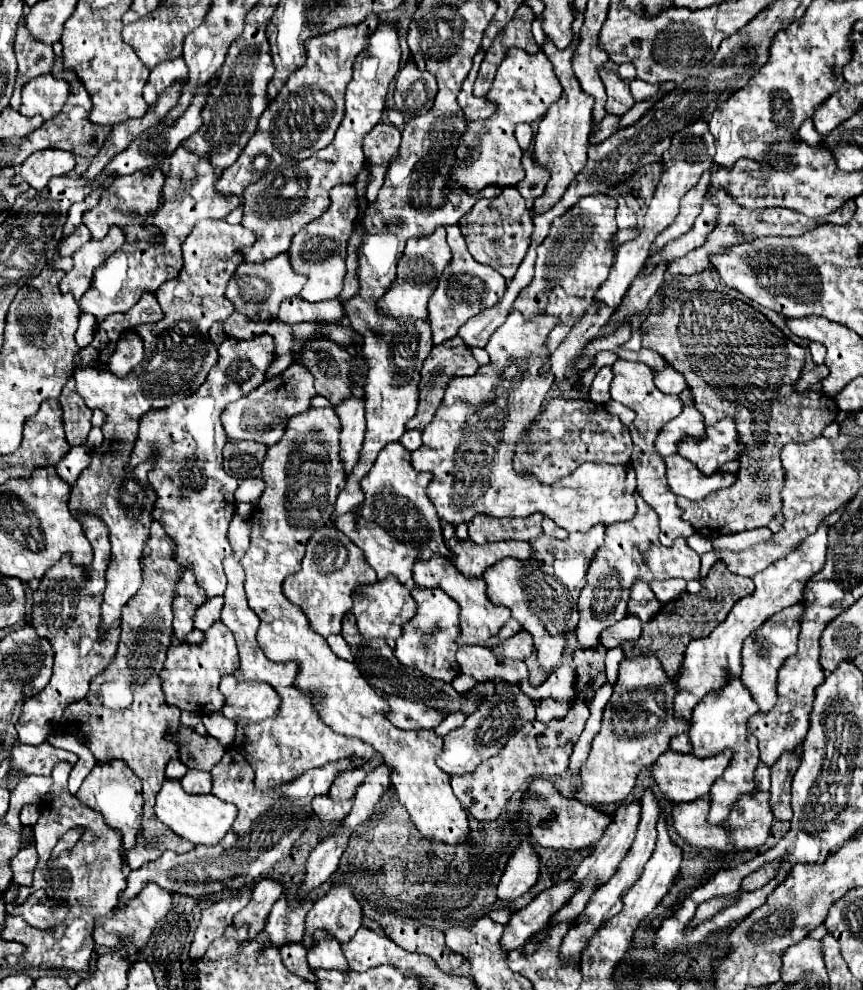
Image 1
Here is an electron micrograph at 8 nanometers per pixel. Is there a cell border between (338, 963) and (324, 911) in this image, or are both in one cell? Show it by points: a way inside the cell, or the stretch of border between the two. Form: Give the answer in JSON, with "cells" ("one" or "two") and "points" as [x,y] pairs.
{"cells":"two","points":[[306,948],[310,948],[312,945],[313,933],[317,929],[324,929],[326,932],[329,932],[341,944]]}

